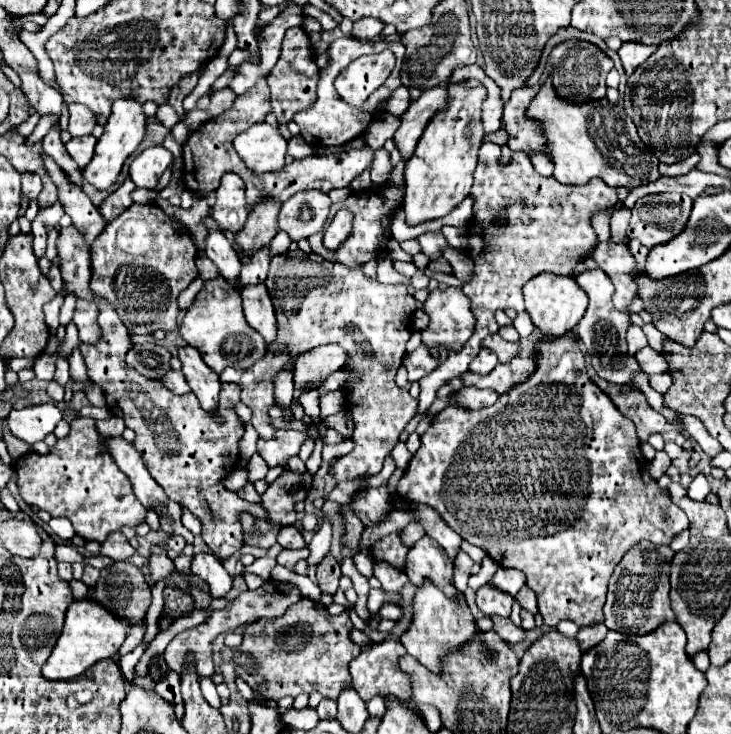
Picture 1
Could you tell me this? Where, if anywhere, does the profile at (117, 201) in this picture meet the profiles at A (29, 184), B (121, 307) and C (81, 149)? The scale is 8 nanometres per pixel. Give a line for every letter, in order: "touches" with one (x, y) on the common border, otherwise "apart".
A: apart
B: touches (121, 213)
C: apart

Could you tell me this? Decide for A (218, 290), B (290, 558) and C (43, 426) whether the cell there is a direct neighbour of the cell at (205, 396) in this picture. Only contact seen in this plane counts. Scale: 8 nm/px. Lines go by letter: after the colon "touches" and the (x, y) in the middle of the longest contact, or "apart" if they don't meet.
A: touches (202, 358)
B: apart
C: apart

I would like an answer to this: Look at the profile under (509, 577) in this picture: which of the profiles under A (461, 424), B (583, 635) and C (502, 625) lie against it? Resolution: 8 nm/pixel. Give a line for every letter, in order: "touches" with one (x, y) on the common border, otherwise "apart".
A: touches (516, 568)
B: apart
C: apart

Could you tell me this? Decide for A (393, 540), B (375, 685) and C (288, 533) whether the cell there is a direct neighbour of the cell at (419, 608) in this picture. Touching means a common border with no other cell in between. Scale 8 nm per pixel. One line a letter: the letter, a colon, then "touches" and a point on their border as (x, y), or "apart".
A: apart
B: touches (403, 645)
C: apart

